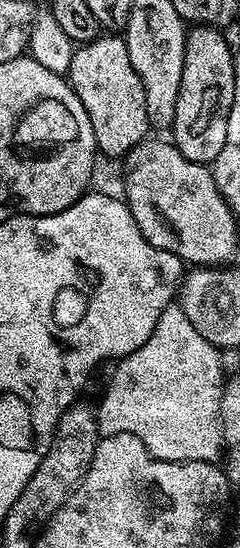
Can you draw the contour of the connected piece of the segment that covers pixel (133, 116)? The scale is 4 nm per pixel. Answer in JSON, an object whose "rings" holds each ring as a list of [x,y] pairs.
{"rings":[[[106,32],[101,36],[92,39],[90,42],[83,42],[74,51],[74,55],[71,58],[71,66],[68,71],[68,81],[71,88],[76,92],[76,96],[80,96],[80,104],[84,104],[84,112],[88,112],[88,120],[92,124],[92,132],[94,133],[94,139],[98,145],[97,153],[107,154],[108,157],[115,159],[121,159],[126,155],[136,144],[147,141],[148,135],[151,133],[152,127],[148,120],[148,110],[144,108],[144,84],[140,84],[140,76],[136,76],[136,68],[132,68],[132,60],[128,60],[128,48],[126,47],[125,37],[119,36],[114,32]]]}

